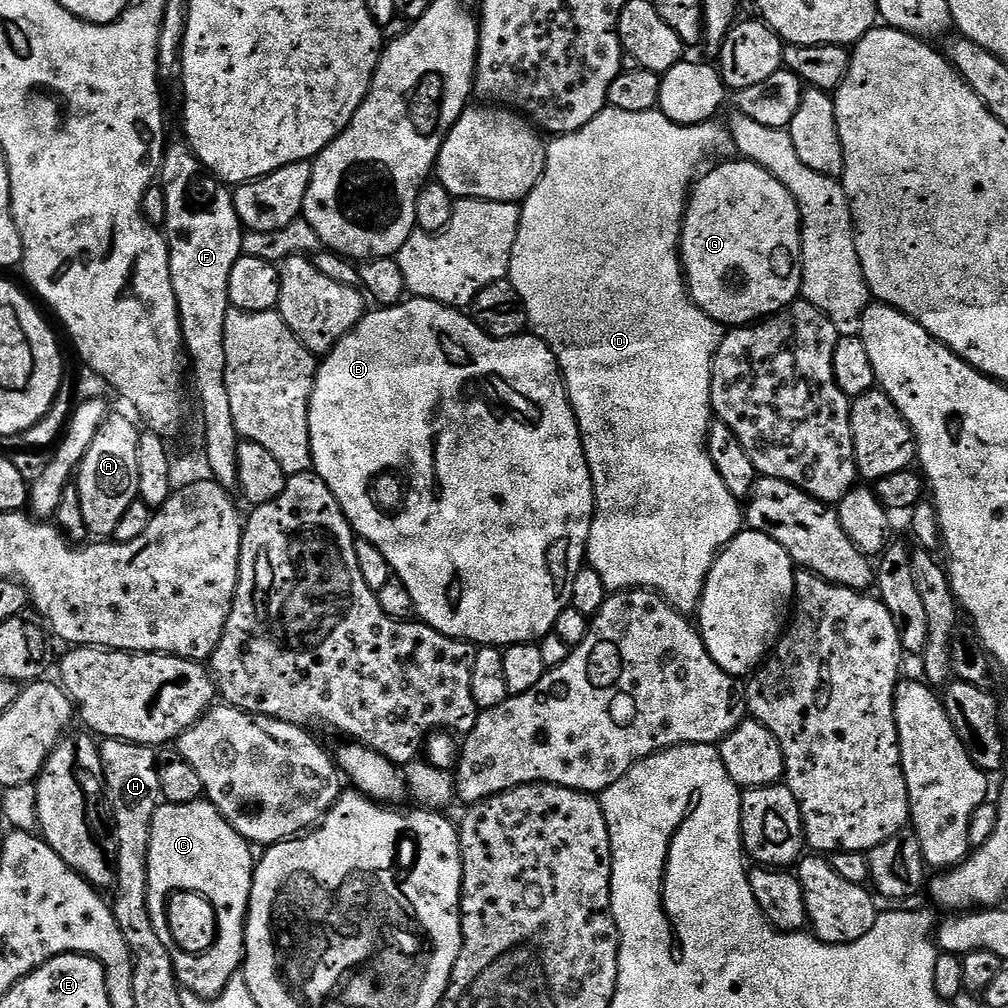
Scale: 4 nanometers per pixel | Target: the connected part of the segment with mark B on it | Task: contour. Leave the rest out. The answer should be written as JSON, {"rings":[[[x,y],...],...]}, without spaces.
{"rings":[[[408,298],[399,304],[380,306],[377,312],[369,311],[360,320],[360,324],[353,332],[346,334],[332,347],[331,352],[323,357],[322,363],[316,369],[316,385],[312,387],[312,397],[308,403],[308,421],[310,422],[310,446],[312,447],[312,468],[330,486],[334,498],[342,506],[346,518],[352,523],[352,530],[361,540],[369,540],[378,550],[382,550],[382,558],[390,562],[395,579],[404,583],[406,590],[410,590],[410,598],[416,607],[415,615],[425,624],[429,624],[434,630],[438,630],[443,636],[449,636],[455,640],[467,640],[473,646],[507,646],[509,644],[535,644],[544,636],[553,635],[558,614],[562,614],[564,608],[569,607],[570,586],[574,582],[574,574],[585,563],[588,551],[588,535],[592,525],[592,516],[596,512],[596,499],[594,498],[594,486],[590,478],[590,470],[586,462],[586,454],[580,437],[580,427],[576,421],[576,415],[572,404],[568,401],[568,392],[564,389],[564,377],[560,374],[560,363],[556,360],[554,349],[546,342],[542,342],[537,336],[525,334],[523,336],[511,336],[505,340],[496,340],[485,334],[479,326],[472,321],[471,315],[463,311],[449,308],[446,304],[440,304],[436,300],[421,300]]]}

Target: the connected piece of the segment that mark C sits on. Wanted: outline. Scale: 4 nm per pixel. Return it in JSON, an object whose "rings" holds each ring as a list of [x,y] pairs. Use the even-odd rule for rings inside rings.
{"rings":[[[201,798],[185,804],[161,803],[160,809],[154,814],[152,833],[150,834],[150,850],[148,851],[148,909],[150,910],[150,918],[154,922],[154,930],[158,930],[158,938],[162,938],[162,946],[166,946],[166,950],[172,959],[172,965],[176,967],[177,981],[187,991],[193,992],[196,996],[205,998],[219,996],[226,984],[230,982],[232,976],[237,975],[241,971],[244,962],[244,921],[248,919],[248,903],[252,893],[253,871],[254,861],[251,856],[251,843],[244,840],[242,834],[238,834],[238,830],[234,830],[231,822],[226,818],[222,818],[222,814],[208,799]],[[179,899],[188,903],[184,908],[185,914],[192,916],[195,912],[200,912],[200,920],[187,920],[182,913],[176,912],[176,907],[180,904]]]}

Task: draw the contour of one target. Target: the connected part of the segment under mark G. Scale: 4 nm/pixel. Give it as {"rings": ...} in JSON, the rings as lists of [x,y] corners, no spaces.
{"rings":[[[732,158],[711,168],[691,189],[680,231],[680,258],[688,293],[692,301],[719,324],[754,324],[781,312],[800,296],[800,211],[790,190],[786,190],[774,174],[762,170],[762,166],[754,162]]]}

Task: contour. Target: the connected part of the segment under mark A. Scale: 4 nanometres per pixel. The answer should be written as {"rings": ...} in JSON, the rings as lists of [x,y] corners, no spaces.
{"rings":[[[109,415],[94,442],[90,442],[90,450],[86,450],[86,458],[74,480],[75,488],[84,497],[82,518],[89,533],[96,538],[115,537],[122,514],[126,514],[138,498],[138,438],[141,429],[136,428],[137,421],[133,420]]]}

